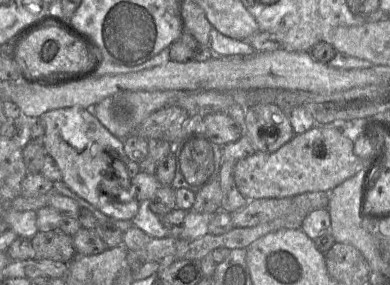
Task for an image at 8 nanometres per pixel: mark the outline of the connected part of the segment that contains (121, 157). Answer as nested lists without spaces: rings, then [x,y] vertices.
[[[69,107],[50,110],[39,117],[45,135],[43,148],[50,155],[61,172],[62,182],[79,197],[90,203],[108,217],[132,221],[139,208],[139,201],[130,196],[131,187],[126,187],[126,179],[121,173],[114,173],[113,165],[127,165],[130,161],[124,152],[123,140],[111,134],[96,118],[92,109]]]

